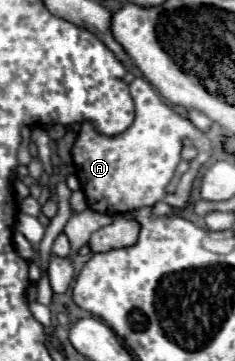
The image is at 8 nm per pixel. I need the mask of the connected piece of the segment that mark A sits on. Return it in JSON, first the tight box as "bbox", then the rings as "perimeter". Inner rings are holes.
{"bbox":[72,77,212,215],"perimeter":[[[136,77],[130,83],[130,95],[134,99],[136,105],[136,119],[134,123],[118,137],[106,137],[100,135],[92,123],[82,123],[82,129],[72,145],[72,159],[74,159],[74,171],[80,179],[82,191],[86,195],[88,207],[96,213],[104,213],[104,215],[122,215],[128,211],[136,211],[138,207],[152,207],[158,201],[166,201],[170,207],[174,209],[184,209],[190,201],[190,193],[192,193],[192,183],[200,171],[200,167],[208,161],[208,157],[212,155],[212,145],[210,139],[196,129],[186,117],[182,117],[180,113],[176,113],[166,101],[160,99],[160,95],[152,89],[152,85],[144,79],[144,77]],[[184,139],[190,139],[192,145],[198,149],[198,155],[190,161],[190,167],[184,169],[182,173],[178,173],[178,165],[182,163],[182,147],[184,147]],[[174,179],[174,193],[166,193],[166,187],[170,185],[170,181]]]}

